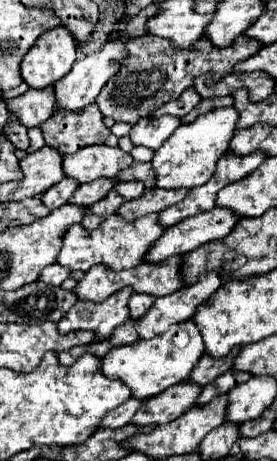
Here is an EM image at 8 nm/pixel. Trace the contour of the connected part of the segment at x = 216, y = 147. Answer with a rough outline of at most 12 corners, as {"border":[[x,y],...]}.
{"border":[[234,107],[180,125],[154,153],[156,185],[206,183],[230,147]]}

